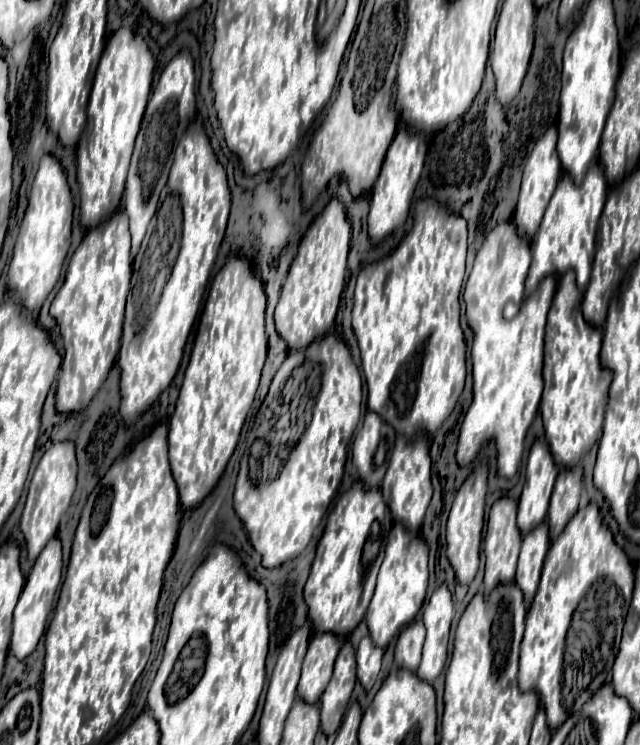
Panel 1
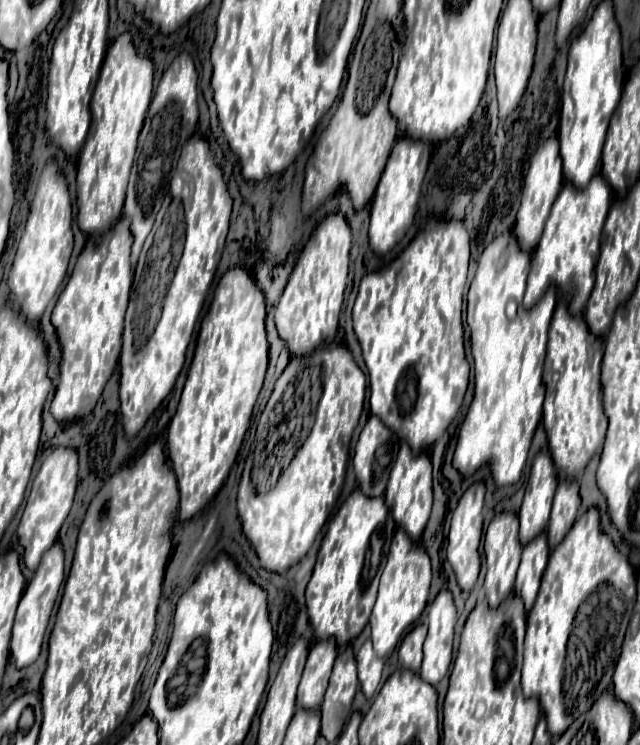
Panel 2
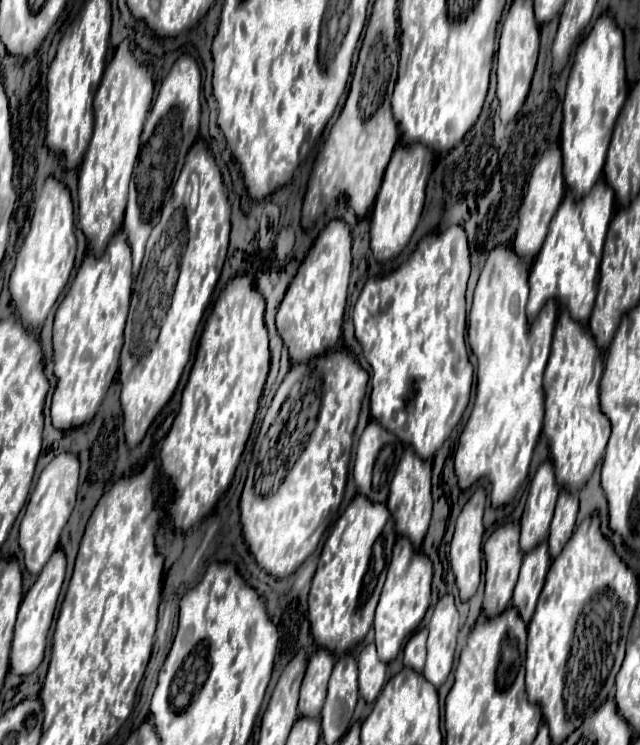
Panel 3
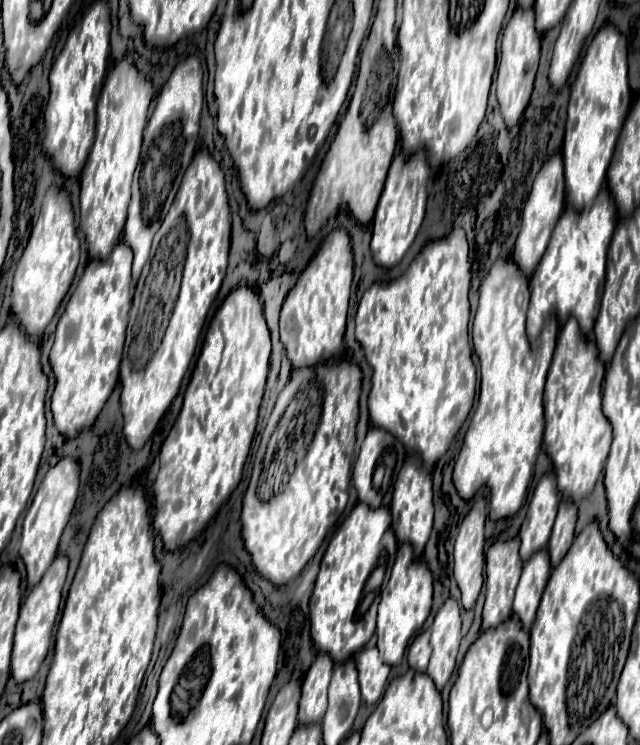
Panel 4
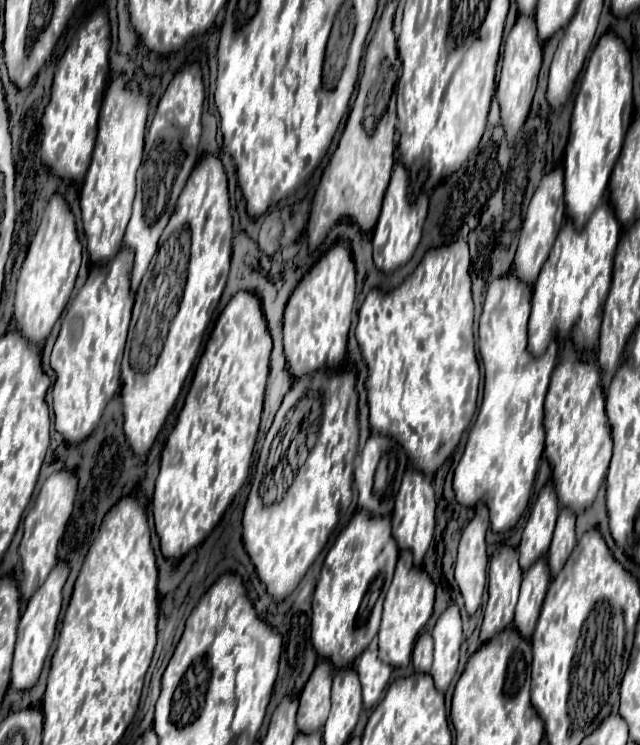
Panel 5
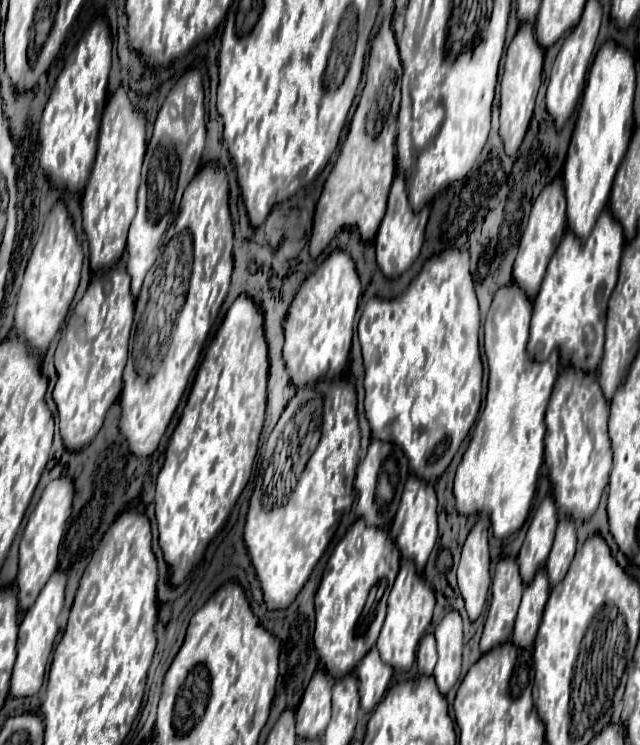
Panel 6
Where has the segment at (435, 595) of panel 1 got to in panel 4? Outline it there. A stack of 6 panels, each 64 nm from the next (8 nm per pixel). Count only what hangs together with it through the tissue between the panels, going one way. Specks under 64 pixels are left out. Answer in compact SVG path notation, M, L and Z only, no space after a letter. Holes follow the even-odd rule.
M448 598L432 626L430 626L430 646L432 646L432 656L426 674L434 680L436 688L442 690L444 684L450 680L454 666L456 666L456 654L458 654L458 644L460 644L460 610L458 602L454 598Z

